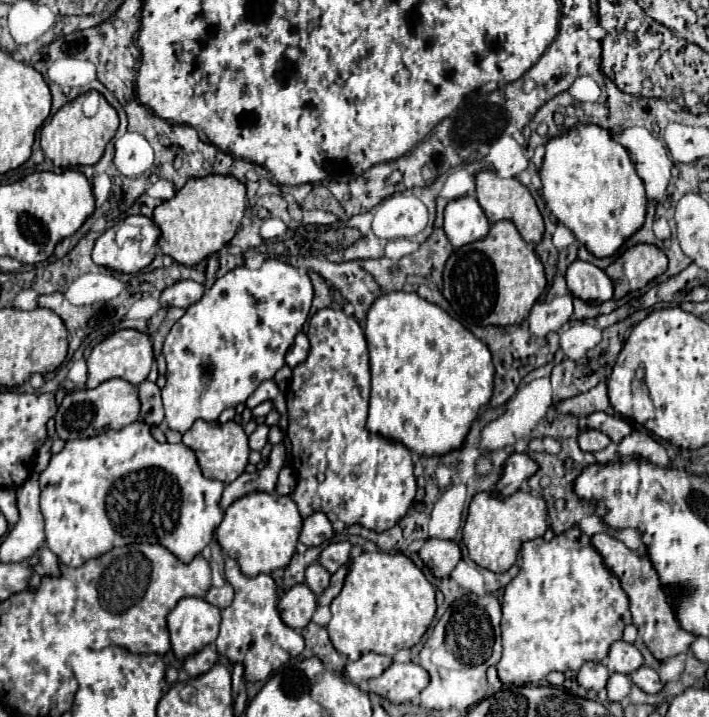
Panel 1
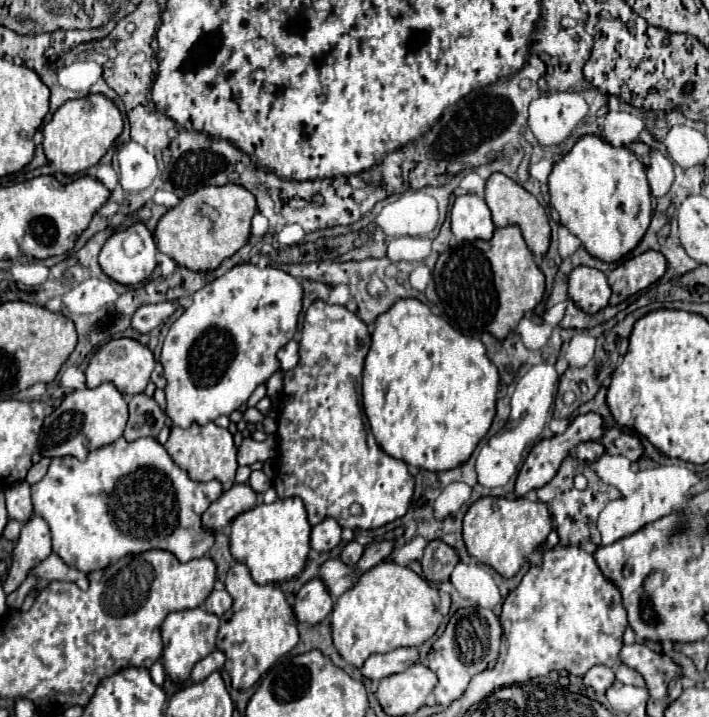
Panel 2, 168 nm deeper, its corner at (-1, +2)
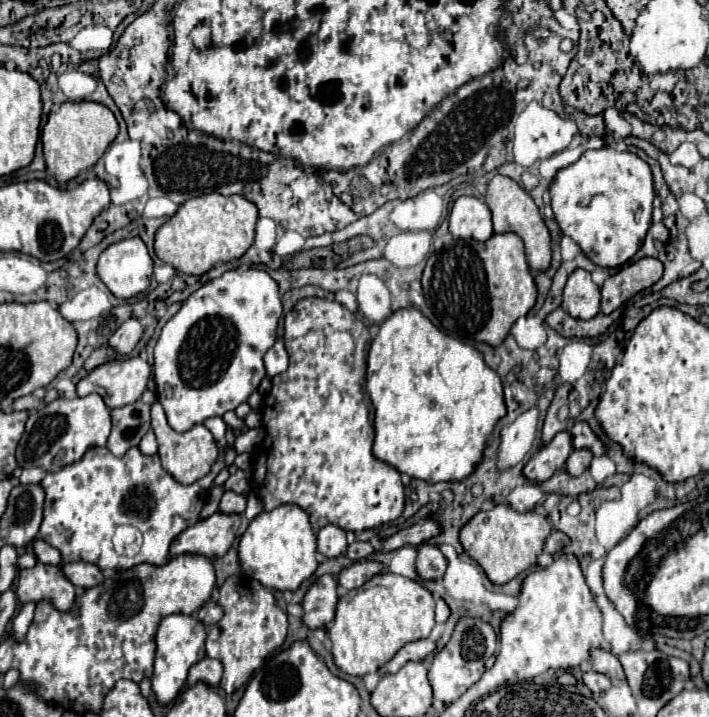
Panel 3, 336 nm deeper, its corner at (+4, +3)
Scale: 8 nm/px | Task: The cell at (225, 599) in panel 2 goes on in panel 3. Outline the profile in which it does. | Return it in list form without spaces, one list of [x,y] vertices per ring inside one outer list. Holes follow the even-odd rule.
[[[209,600],[209,602],[207,602],[207,604],[197,612],[197,616],[199,616],[199,620],[201,620],[203,624],[211,626],[211,624],[219,622],[219,618],[223,616],[223,610],[221,610],[221,606],[219,606],[217,602]]]

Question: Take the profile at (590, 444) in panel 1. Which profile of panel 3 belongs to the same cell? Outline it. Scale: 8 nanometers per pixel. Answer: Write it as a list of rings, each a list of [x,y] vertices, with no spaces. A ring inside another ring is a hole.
[[[573,450],[571,456],[567,458],[567,472],[571,476],[579,476],[589,468],[591,460],[593,460],[593,454],[589,450]]]

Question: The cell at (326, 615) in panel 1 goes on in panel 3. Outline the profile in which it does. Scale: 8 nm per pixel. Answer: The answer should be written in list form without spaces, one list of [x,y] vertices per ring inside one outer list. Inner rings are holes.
[[[369,560],[353,562],[349,568],[343,568],[337,574],[337,584],[341,590],[353,590],[363,586],[371,576],[379,574],[381,570],[383,570],[383,564],[379,562],[369,562]]]

